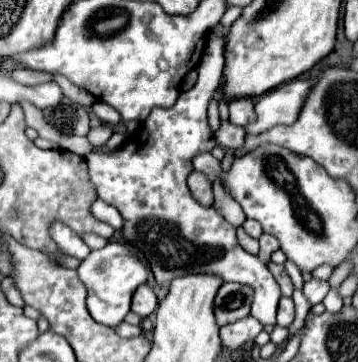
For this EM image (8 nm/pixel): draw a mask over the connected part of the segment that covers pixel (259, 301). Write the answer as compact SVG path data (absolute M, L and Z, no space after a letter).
M210 35L204 57L198 65L198 83L186 91L180 93L176 105L168 109L152 109L148 115L148 121L140 125L138 131L128 135L122 147L118 147L112 153L88 153L88 173L90 181L96 187L96 193L102 201L108 205L114 205L122 219L124 219L124 239L134 247L138 257L146 261L152 267L152 273L156 277L158 285L168 285L174 277L188 275L188 273L214 273L220 275L224 281L236 281L242 285L250 285L254 289L254 303L252 303L252 317L256 317L262 325L274 325L276 323L276 309L280 299L280 287L266 265L256 255L246 253L236 239L236 229L220 217L220 213L214 207L202 207L192 195L186 185L186 177L190 175L192 159L200 153L208 153L214 149L216 139L208 125L208 101L214 95L214 91L222 83L222 69L224 69L224 39Z

